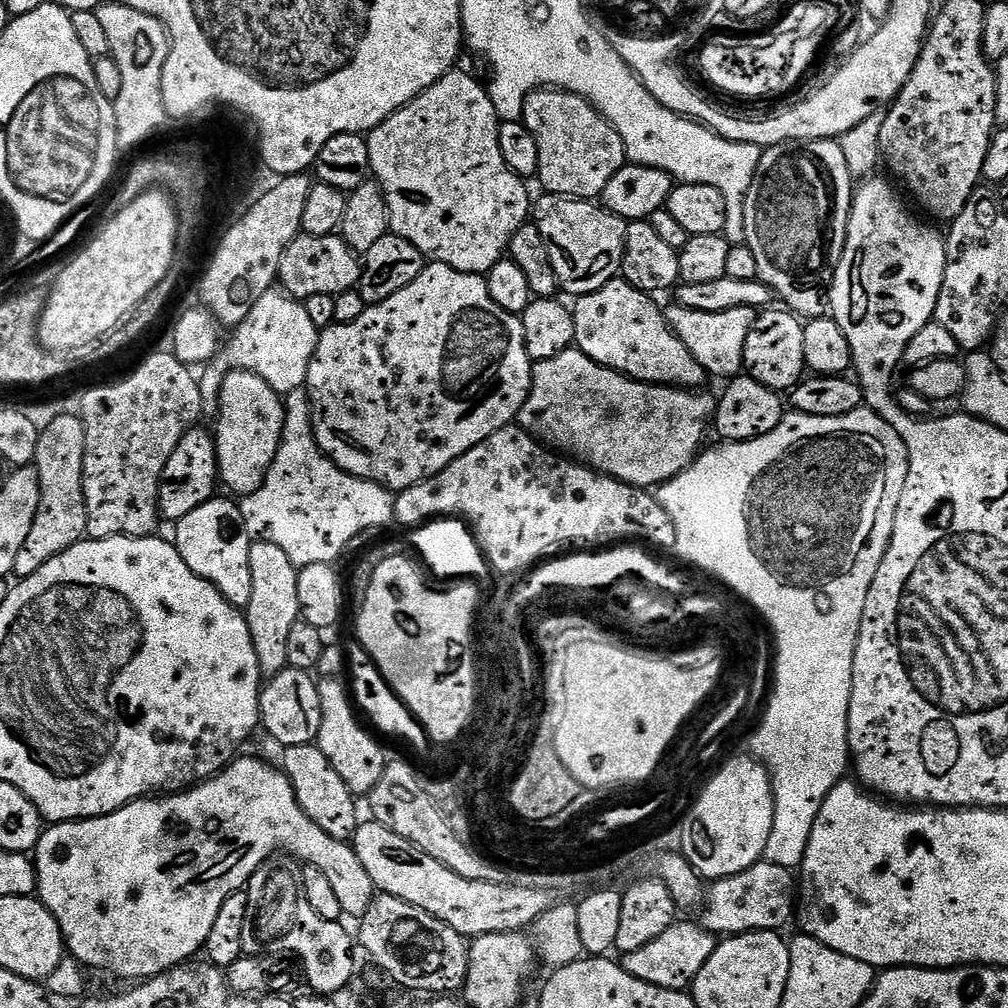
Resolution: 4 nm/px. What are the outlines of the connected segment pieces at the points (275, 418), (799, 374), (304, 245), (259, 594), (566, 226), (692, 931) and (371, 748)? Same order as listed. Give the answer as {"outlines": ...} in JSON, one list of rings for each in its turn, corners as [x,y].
{"outlines":[[[[231,372],[222,382],[219,396],[219,411],[214,416],[216,428],[216,457],[220,474],[219,483],[224,484],[237,497],[254,494],[278,454],[284,425],[284,402],[262,378],[250,372]]],[[[761,311],[756,317],[754,326],[750,326],[750,335],[746,338],[743,371],[750,378],[754,378],[754,382],[762,382],[762,386],[784,394],[795,388],[806,372],[804,324],[795,312],[772,311]]],[[[339,234],[331,236],[299,235],[290,242],[282,254],[278,284],[294,300],[305,301],[314,298],[314,294],[340,296],[351,292],[359,285],[361,261],[352,247]]],[[[256,540],[250,550],[250,602],[246,609],[254,654],[258,654],[261,677],[271,678],[288,667],[286,649],[290,629],[300,619],[298,578],[300,573],[290,557],[274,542]]],[[[541,195],[530,216],[548,247],[550,264],[559,287],[572,298],[585,296],[621,275],[629,221],[610,214],[599,203],[567,196]]],[[[677,922],[671,924],[666,930],[662,930],[662,934],[658,934],[658,938],[654,938],[654,942],[646,942],[646,946],[642,946],[642,950],[623,953],[622,963],[630,975],[650,986],[682,992],[691,985],[698,970],[702,970],[702,966],[706,966],[710,954],[714,954],[717,943],[717,937],[713,936],[711,932],[705,931],[699,923]]],[[[321,679],[319,681],[322,726],[318,743],[322,754],[326,754],[326,758],[330,758],[330,766],[334,766],[334,770],[338,770],[338,774],[342,777],[342,782],[346,782],[346,786],[350,786],[353,796],[364,798],[374,790],[374,786],[378,786],[378,778],[382,778],[384,773],[386,755],[384,756],[379,742],[375,740],[377,737],[367,727],[364,729],[356,721],[358,712],[350,699],[349,689],[345,685],[343,688],[340,683],[339,679]]]]}

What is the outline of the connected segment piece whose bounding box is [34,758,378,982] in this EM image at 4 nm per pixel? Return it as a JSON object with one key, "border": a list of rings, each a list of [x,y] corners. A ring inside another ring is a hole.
{"border":[[[237,758],[224,769],[217,772],[210,780],[203,784],[189,787],[179,794],[168,794],[163,798],[141,798],[132,801],[125,808],[119,808],[108,816],[96,816],[92,820],[70,820],[66,824],[52,824],[45,827],[40,833],[40,840],[34,849],[34,863],[36,866],[36,886],[38,898],[54,914],[60,932],[64,935],[64,943],[70,956],[79,961],[85,969],[97,968],[100,972],[109,972],[112,976],[121,976],[128,982],[143,982],[152,977],[170,971],[182,963],[191,961],[197,951],[203,949],[206,938],[210,938],[210,930],[214,927],[214,918],[218,918],[218,910],[222,910],[222,902],[230,898],[230,894],[247,889],[248,879],[261,868],[272,856],[283,850],[287,855],[314,866],[326,874],[330,887],[338,903],[342,905],[344,916],[359,918],[370,910],[370,902],[378,895],[370,874],[366,874],[366,866],[358,862],[358,854],[353,850],[351,843],[330,838],[322,826],[314,826],[310,818],[298,806],[292,784],[279,767],[271,768],[260,760],[243,760]]]}

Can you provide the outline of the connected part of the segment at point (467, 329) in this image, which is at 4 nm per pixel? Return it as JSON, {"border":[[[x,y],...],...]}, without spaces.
{"border":[[[425,263],[422,274],[410,282],[410,286],[402,286],[398,294],[390,294],[386,302],[365,307],[364,313],[349,324],[331,323],[320,332],[317,350],[309,364],[306,391],[312,403],[312,429],[316,435],[318,446],[344,472],[352,476],[366,478],[370,482],[378,482],[389,492],[395,494],[414,486],[418,482],[428,480],[438,474],[454,458],[464,456],[466,450],[478,446],[490,434],[509,427],[519,417],[522,406],[532,389],[532,366],[524,337],[524,321],[517,313],[502,310],[490,298],[488,281],[483,275],[475,272],[459,272],[449,264]]]}

